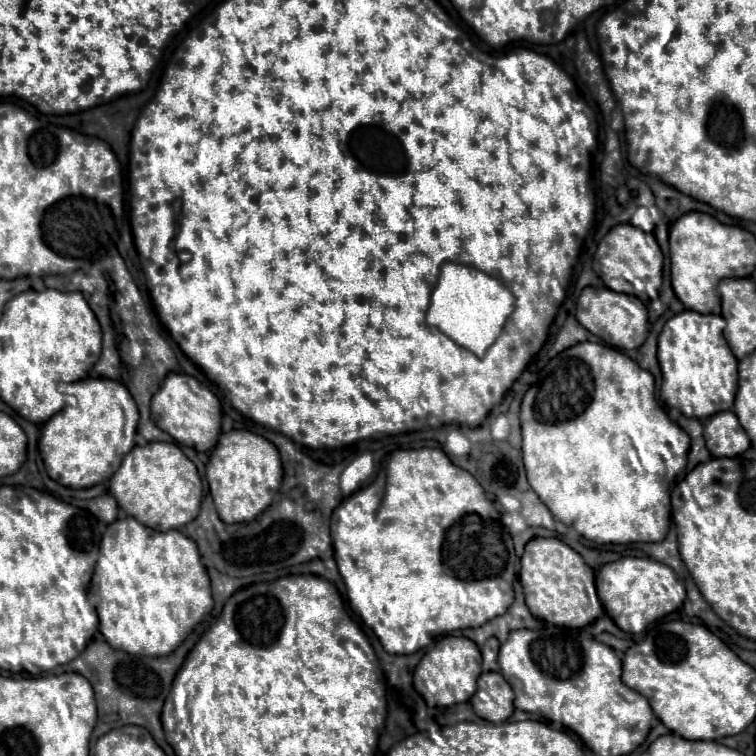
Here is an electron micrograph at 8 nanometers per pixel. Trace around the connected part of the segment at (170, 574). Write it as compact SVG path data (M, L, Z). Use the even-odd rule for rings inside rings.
M134 517L116 519L108 525L100 541L100 553L94 567L88 599L100 617L100 631L112 649L130 655L170 655L194 631L194 627L212 611L210 577L200 561L196 543L180 531L154 531Z

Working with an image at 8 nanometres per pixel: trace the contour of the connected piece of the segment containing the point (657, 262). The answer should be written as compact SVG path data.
M616 225L598 244L593 259L593 270L606 287L618 293L628 293L640 297L642 301L654 300L662 285L662 251L653 233L647 233L630 225Z

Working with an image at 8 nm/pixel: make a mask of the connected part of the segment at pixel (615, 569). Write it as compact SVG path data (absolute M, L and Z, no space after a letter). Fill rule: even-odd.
M622 557L614 563L604 565L602 587L600 571L596 571L596 591L606 613L626 633L642 633L648 623L680 609L686 599L686 589L676 573L668 565L650 557Z

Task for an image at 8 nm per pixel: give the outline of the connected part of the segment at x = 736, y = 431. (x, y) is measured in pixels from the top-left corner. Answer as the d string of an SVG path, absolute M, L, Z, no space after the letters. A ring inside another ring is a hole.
M732 411L712 415L704 425L704 439L712 457L736 457L750 447L750 439Z

